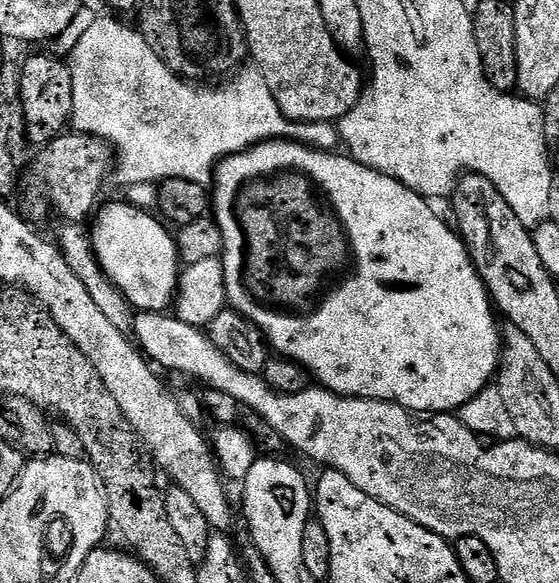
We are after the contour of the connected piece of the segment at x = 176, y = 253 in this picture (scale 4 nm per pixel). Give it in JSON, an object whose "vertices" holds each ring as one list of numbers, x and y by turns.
{"vertices":[[127,200,103,206,95,211,96,223,90,226,100,267,116,281,117,288,137,311,167,311,173,305,182,273,181,254,173,231,155,213,139,210]]}

